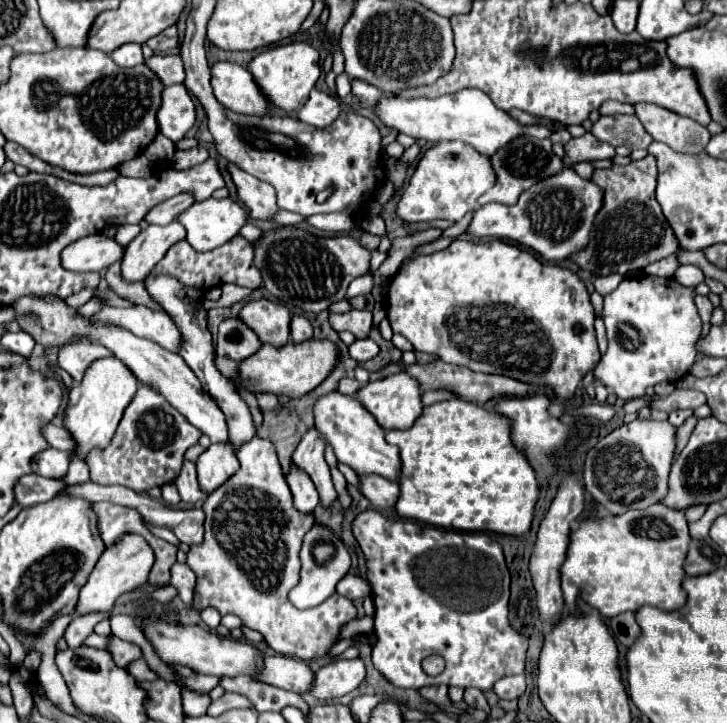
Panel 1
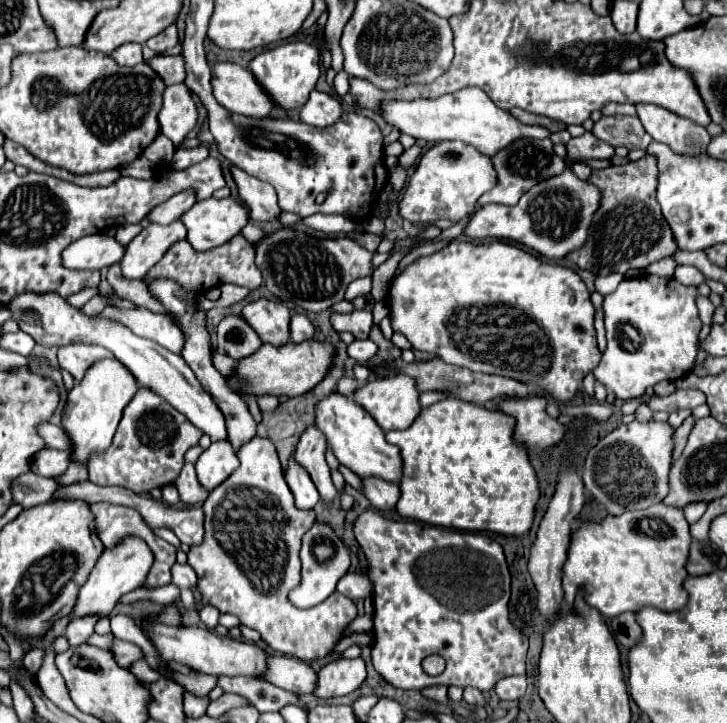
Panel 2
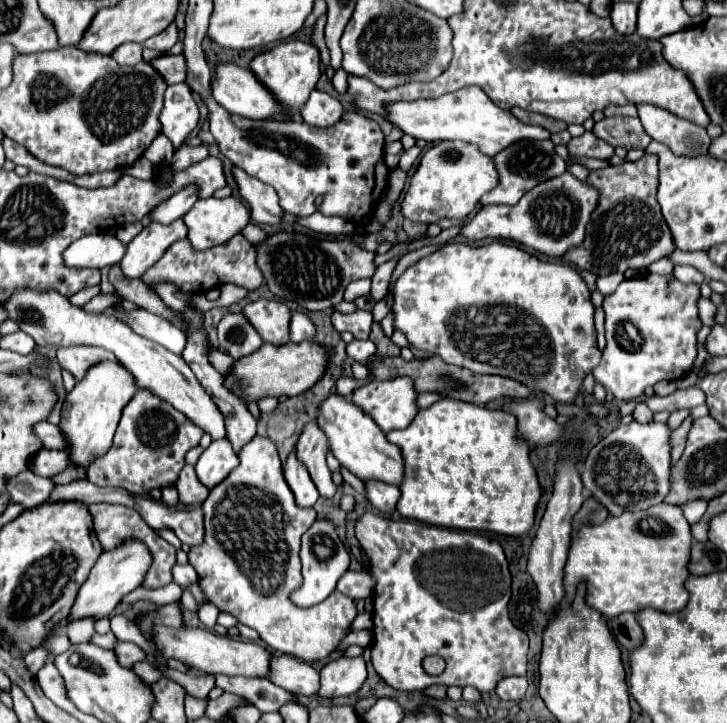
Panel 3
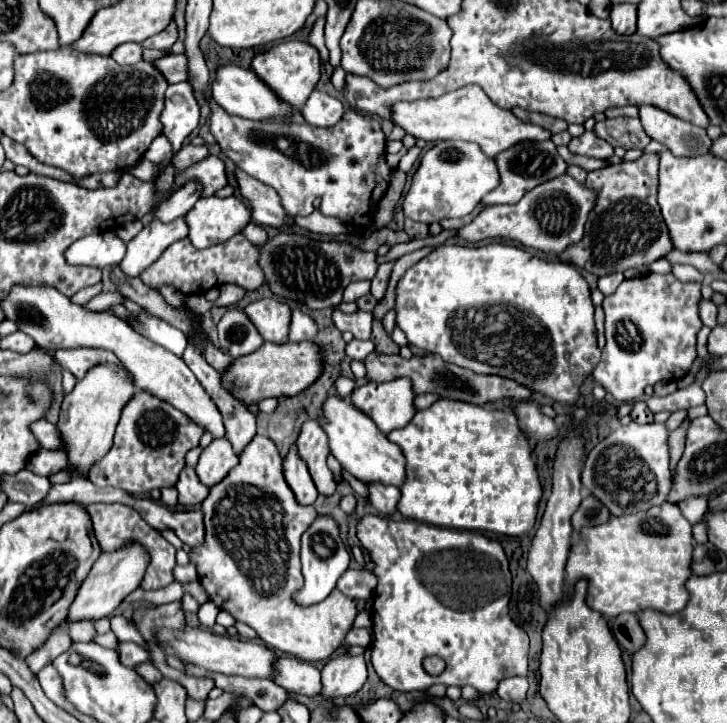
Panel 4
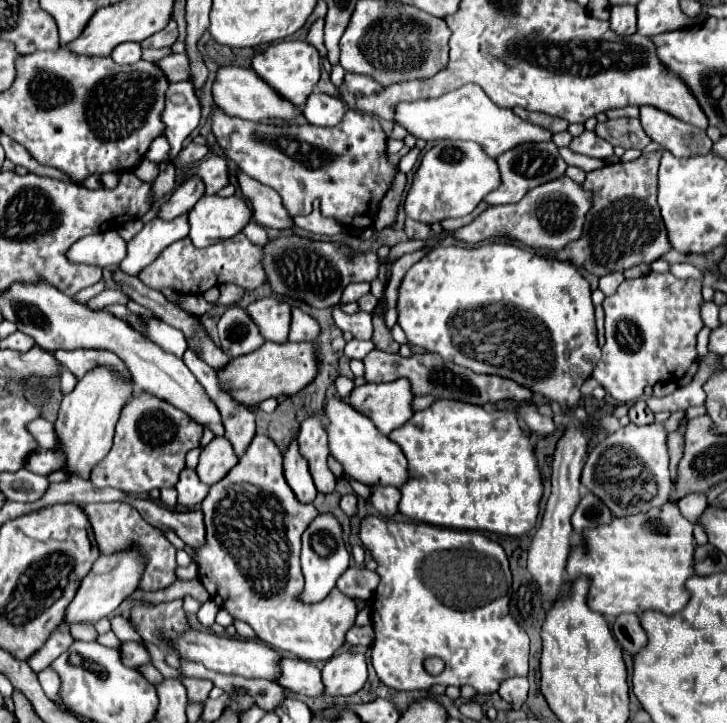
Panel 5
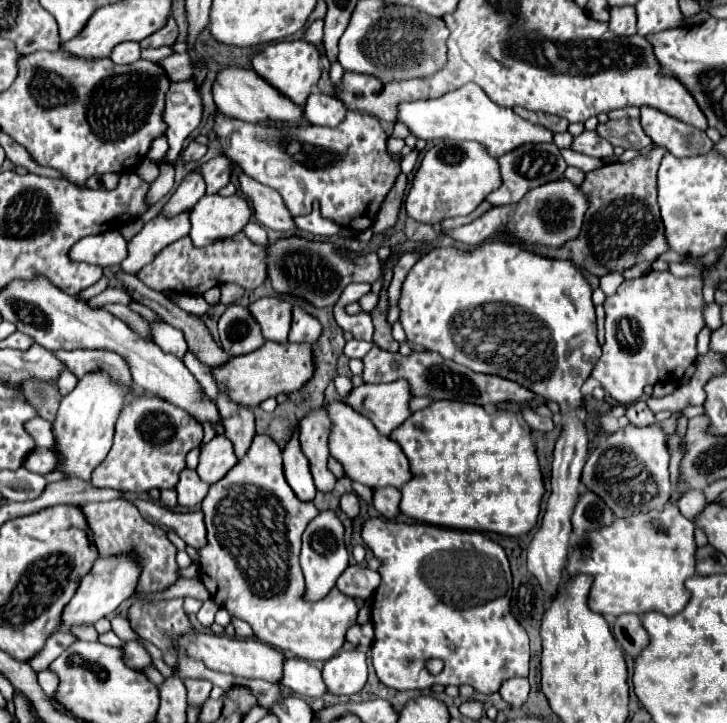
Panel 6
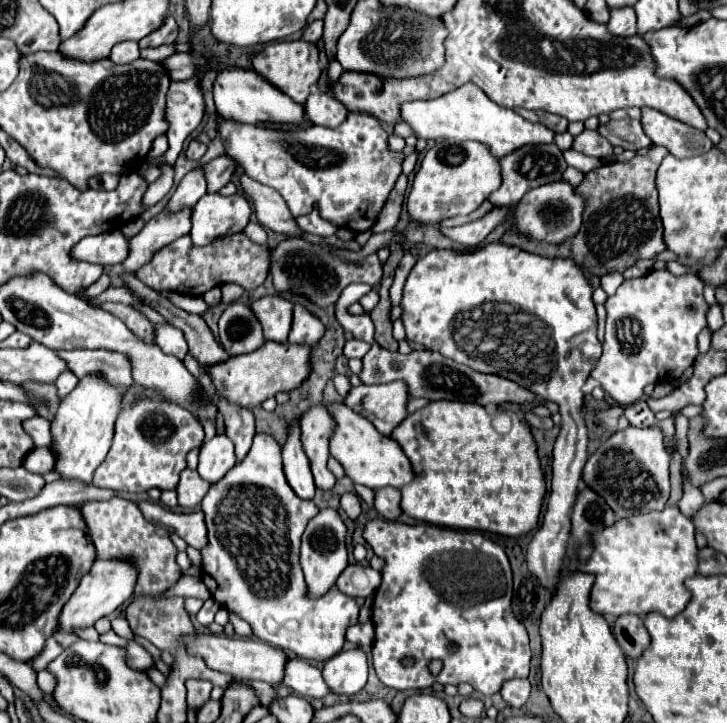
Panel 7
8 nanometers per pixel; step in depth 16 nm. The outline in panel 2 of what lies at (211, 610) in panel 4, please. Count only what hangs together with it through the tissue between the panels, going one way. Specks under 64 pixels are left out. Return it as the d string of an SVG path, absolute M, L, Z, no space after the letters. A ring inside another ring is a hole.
M202 608L202 610L200 610L200 620L202 620L208 628L216 628L216 626L218 626L218 618L220 618L220 612L216 612L214 608Z

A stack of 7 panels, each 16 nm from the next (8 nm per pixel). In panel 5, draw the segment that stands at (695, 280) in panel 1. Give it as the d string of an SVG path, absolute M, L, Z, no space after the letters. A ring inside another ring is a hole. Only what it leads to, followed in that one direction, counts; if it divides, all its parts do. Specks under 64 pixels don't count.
M672 264L672 270L670 270L676 278L680 278L680 280L690 280L690 278L694 278L694 280L702 280L704 278L704 274L698 270L698 268L694 268L694 266L690 266L690 264Z

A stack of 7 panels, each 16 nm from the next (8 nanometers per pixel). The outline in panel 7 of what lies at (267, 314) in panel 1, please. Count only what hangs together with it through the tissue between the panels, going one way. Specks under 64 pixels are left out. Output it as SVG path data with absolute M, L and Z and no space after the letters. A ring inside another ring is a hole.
M264 296L250 304L252 312L262 324L262 332L266 340L272 342L286 342L290 324L292 324L292 302L284 300L282 296Z

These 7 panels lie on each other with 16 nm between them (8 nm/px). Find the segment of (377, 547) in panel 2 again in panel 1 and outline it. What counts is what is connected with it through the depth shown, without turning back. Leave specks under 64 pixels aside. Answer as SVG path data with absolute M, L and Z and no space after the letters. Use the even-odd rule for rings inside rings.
M366 508L360 514L356 514L356 518L352 520L352 532L354 538L360 544L360 550L364 554L366 560L366 578L372 584L372 598L376 604L376 616L374 616L374 632L378 636L378 644L372 648L372 662L374 666L396 686L400 688L422 688L422 686L432 686L432 684L446 684L446 686L460 686L460 688L478 688L478 690L490 690L494 686L496 680L504 678L504 676L512 676L512 674L522 674L524 672L524 658L526 658L526 648L528 648L528 640L516 632L510 624L508 624L508 596L510 596L510 574L504 562L504 554L498 542L494 542L490 536L480 534L480 532L452 532L446 528L436 528L436 526L428 526L428 524L420 524L420 522L412 522L412 520L392 520L388 516L384 516L382 512L374 510L374 508ZM428 656L442 656L446 662L446 668L442 674L438 676L428 676L422 670L422 660Z

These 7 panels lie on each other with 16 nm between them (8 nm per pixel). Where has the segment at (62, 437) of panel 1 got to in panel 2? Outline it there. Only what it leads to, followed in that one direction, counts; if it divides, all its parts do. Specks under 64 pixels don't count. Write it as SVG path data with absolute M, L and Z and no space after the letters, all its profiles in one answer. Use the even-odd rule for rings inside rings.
M44 424L44 428L40 428L40 434L44 436L44 442L50 446L50 448L60 448L60 450L68 450L72 452L72 444L70 444L70 436L66 436L64 428L60 426L54 426L54 424Z

